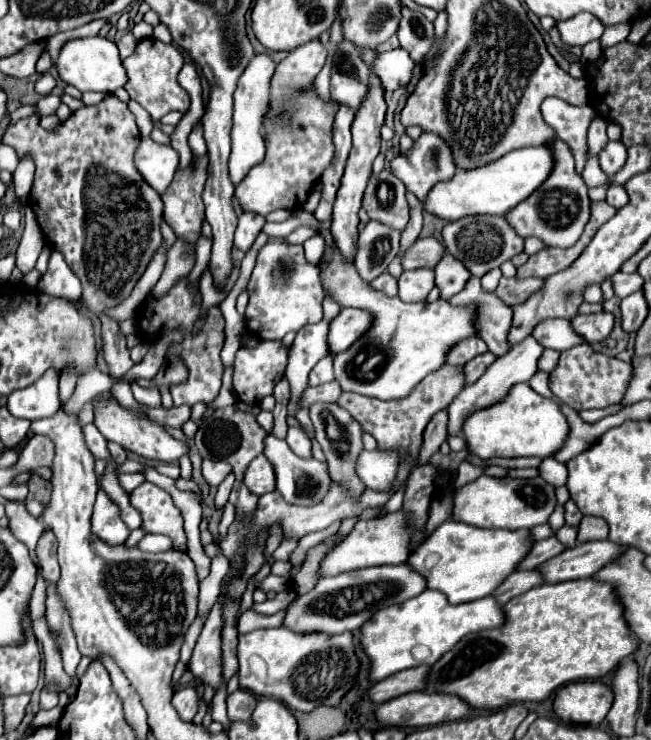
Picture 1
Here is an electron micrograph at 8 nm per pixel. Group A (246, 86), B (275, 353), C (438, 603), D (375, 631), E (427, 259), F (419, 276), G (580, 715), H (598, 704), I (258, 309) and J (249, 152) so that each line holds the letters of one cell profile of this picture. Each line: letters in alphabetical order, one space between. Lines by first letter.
A J
B
C D
E
F
G H
I

